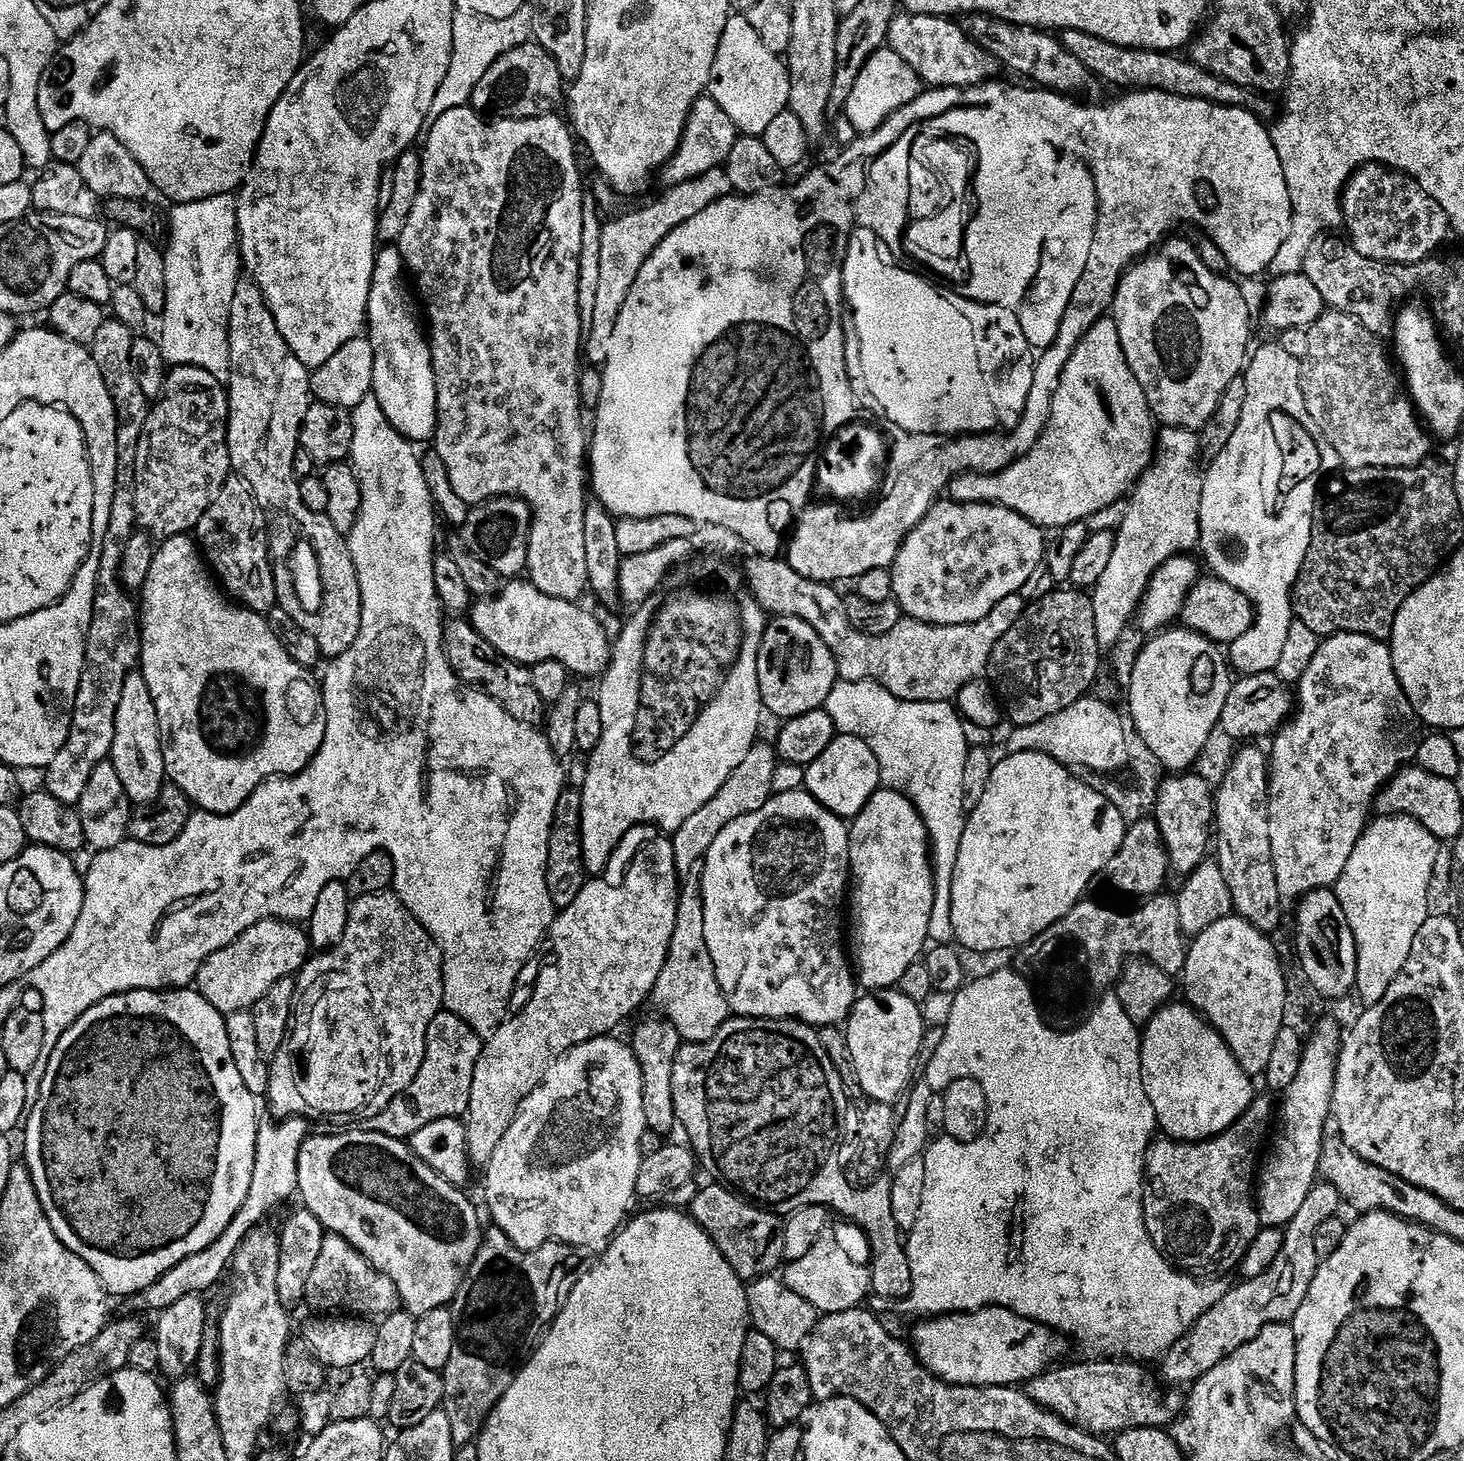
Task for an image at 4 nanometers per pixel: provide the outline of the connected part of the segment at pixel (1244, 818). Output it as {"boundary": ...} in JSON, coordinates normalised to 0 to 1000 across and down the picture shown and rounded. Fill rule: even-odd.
{"boundary":[[[850,511],[847,515],[842,520],[839,529],[836,531],[833,539],[830,540],[829,550],[831,557],[829,559],[829,588],[833,592],[835,601],[837,601],[837,606],[840,606],[842,623],[854,634],[864,639],[874,632],[874,621],[876,617],[873,612],[873,604],[870,601],[870,587],[867,585],[867,557],[866,556],[866,526],[867,518],[858,511]]]}

